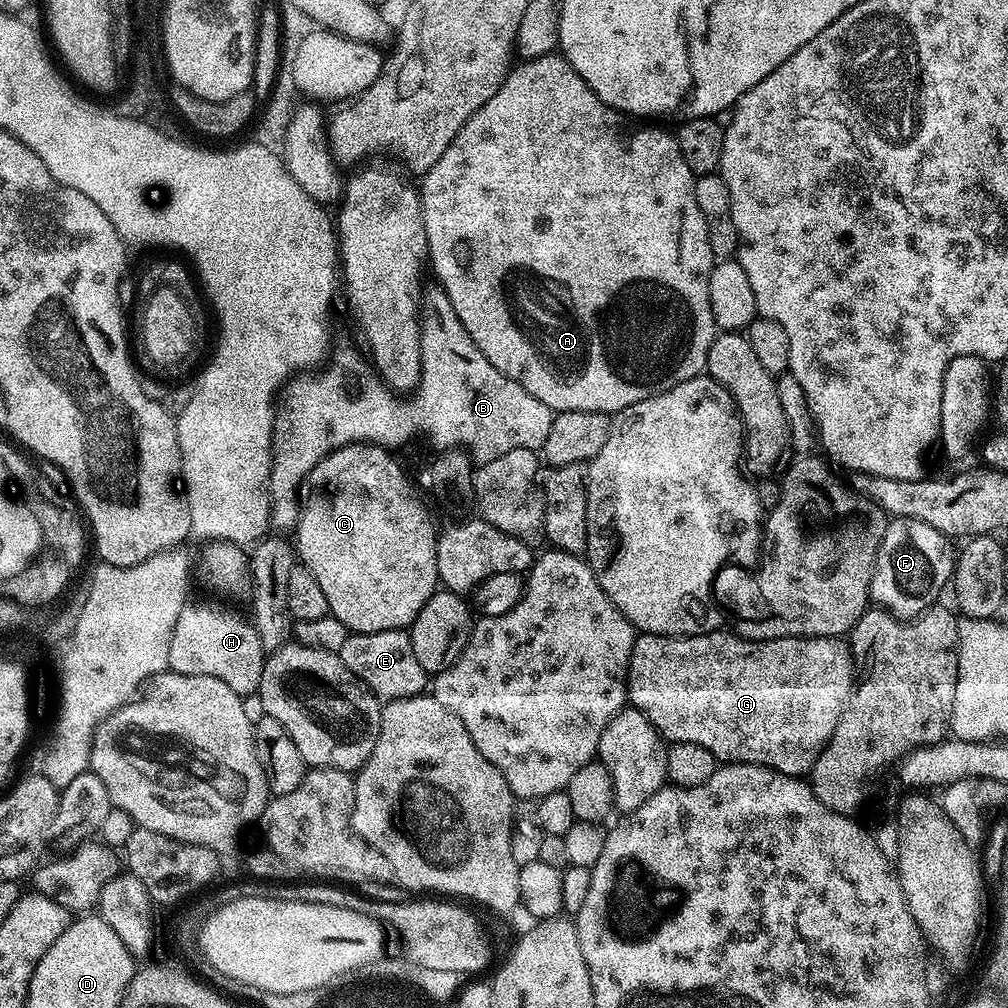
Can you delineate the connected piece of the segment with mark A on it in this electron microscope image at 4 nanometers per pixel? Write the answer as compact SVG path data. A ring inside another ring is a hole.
M549 54L534 57L532 60L517 63L509 71L502 86L494 94L494 98L490 98L490 102L486 102L486 106L479 108L466 122L466 126L462 126L462 130L458 130L454 142L450 142L450 146L446 146L446 154L442 154L442 158L438 158L438 162L434 162L434 166L430 166L430 170L423 173L421 180L424 181L419 181L418 191L422 206L422 222L426 226L428 260L430 261L430 272L436 275L435 283L444 289L446 298L450 298L450 306L454 306L454 314L458 314L458 322L462 322L462 326L466 326L466 334L470 334L470 338L474 338L474 346L478 346L478 350L482 350L482 354L486 354L486 358L490 358L490 366L502 370L502 374L506 374L506 378L518 382L518 386L522 386L522 390L534 394L534 398L538 398L538 402L546 402L546 406L552 409L553 413L606 412L618 414L623 408L629 408L646 398L670 390L690 378L701 375L707 369L710 346L718 334L718 329L714 322L714 314L710 310L710 274L712 273L714 257L710 250L706 218L702 218L702 210L698 210L698 198L694 198L696 177L692 175L690 166L686 166L686 158L682 158L682 150L678 150L675 135L671 131L667 132L664 128L655 128L652 124L655 123L637 122L633 117L603 104L600 101L600 96L594 94L594 90L590 90L590 86L586 86L586 82L582 78L578 78L578 74L569 66L563 55Z

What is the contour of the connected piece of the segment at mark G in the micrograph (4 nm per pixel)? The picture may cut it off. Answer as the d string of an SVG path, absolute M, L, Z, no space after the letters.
M724 631L701 636L637 635L628 663L631 707L639 710L665 741L706 746L716 761L724 764L757 764L787 776L807 777L850 702L854 657L849 641L834 636L744 640Z

